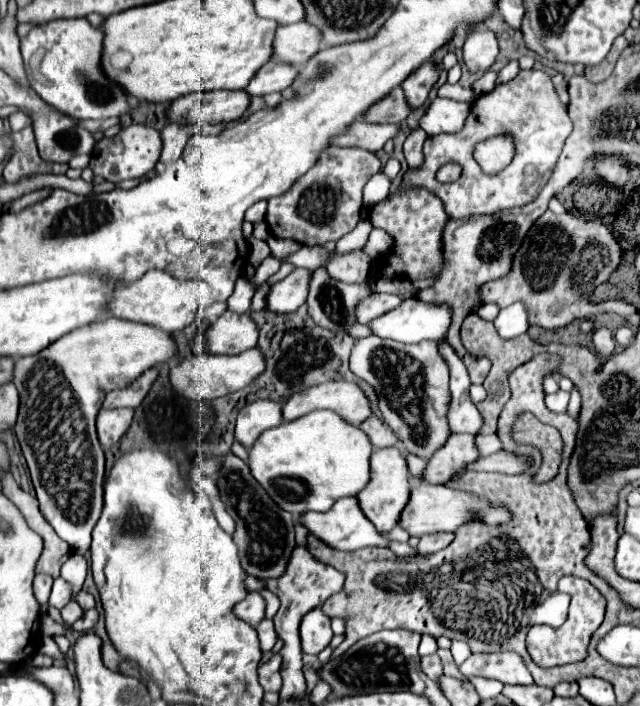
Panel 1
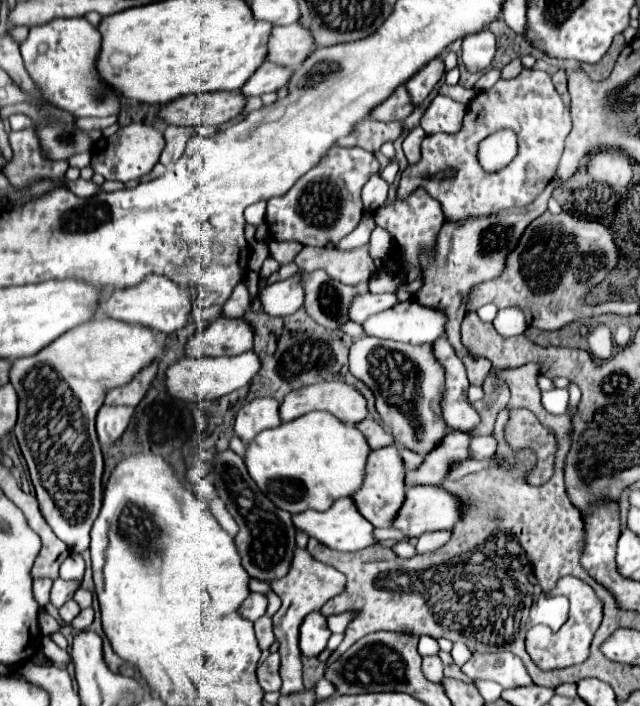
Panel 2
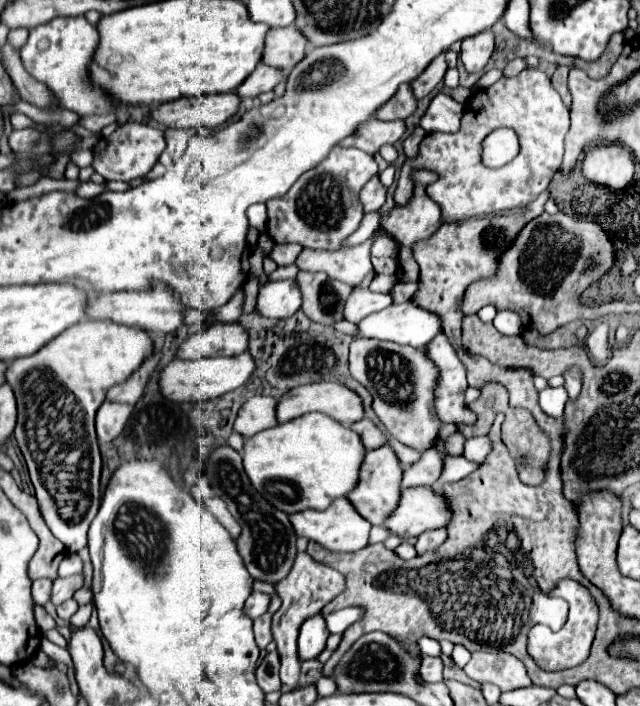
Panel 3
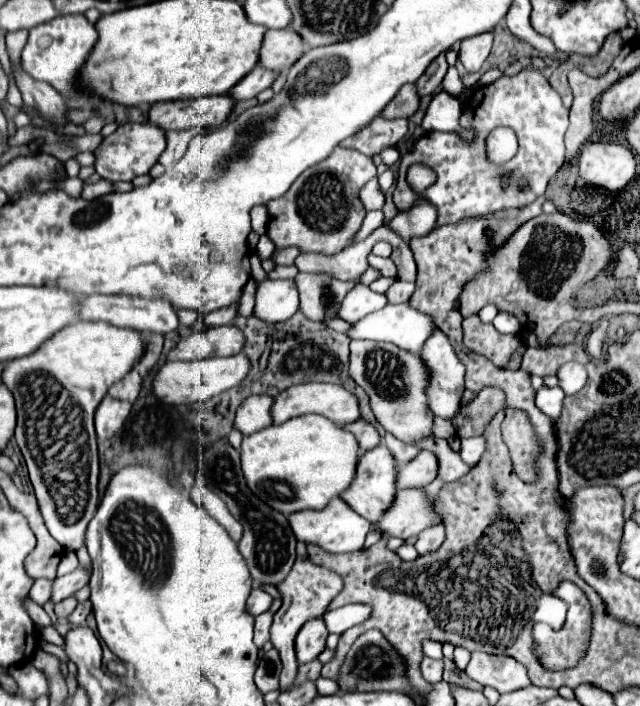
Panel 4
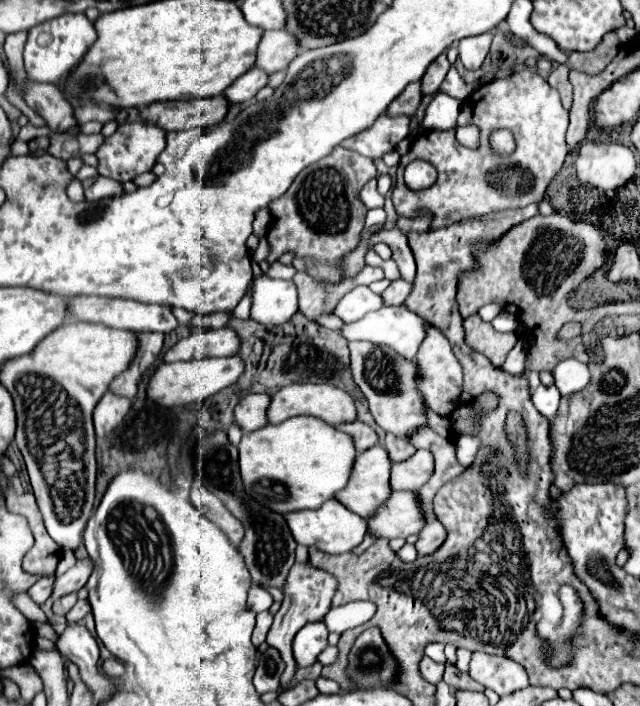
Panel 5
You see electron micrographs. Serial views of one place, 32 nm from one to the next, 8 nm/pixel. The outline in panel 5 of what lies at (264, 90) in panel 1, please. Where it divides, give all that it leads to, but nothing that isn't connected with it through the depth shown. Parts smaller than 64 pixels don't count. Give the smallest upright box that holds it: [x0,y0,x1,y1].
[224,68,268,104]

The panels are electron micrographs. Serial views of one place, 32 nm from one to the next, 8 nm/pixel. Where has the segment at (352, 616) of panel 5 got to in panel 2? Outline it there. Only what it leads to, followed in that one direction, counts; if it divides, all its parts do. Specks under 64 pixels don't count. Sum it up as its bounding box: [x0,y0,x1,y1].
[328,610,356,634]

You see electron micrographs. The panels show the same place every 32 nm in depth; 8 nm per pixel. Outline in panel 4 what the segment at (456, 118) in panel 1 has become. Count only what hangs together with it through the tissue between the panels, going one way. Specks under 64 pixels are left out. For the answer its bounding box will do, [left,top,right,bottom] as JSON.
[422,94,458,132]

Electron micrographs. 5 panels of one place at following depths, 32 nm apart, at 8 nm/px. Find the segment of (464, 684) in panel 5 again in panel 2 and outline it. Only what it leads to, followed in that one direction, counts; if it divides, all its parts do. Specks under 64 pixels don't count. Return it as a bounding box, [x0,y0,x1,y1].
[438,652,472,682]

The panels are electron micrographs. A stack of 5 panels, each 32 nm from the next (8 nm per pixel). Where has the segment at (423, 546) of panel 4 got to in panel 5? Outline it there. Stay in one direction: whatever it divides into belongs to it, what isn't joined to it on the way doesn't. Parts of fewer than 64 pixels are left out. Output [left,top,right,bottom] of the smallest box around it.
[416,520,446,556]

